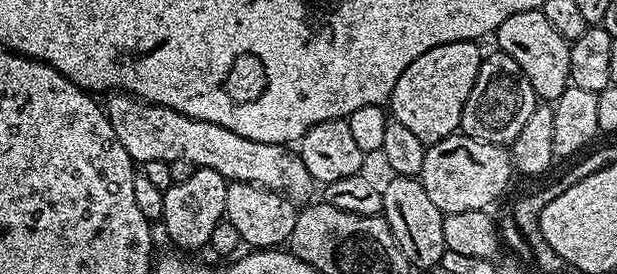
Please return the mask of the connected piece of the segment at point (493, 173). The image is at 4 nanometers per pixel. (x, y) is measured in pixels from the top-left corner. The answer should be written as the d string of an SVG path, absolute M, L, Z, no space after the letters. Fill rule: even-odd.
M454 134L428 145L419 179L431 202L442 214L488 209L505 192L509 179L515 176L513 158L508 147Z

